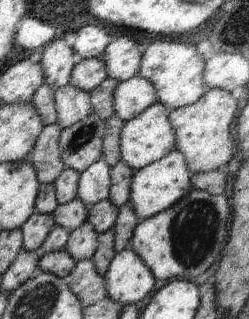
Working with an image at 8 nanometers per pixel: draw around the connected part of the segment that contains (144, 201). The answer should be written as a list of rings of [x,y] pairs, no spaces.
[[[176,148],[163,156],[160,160],[137,170],[132,177],[129,190],[129,201],[140,220],[160,214],[167,208],[174,206],[192,189],[190,177],[193,175],[187,167],[184,155]]]

